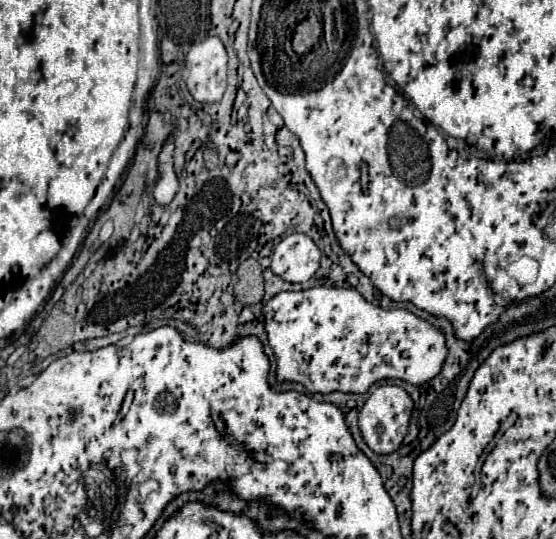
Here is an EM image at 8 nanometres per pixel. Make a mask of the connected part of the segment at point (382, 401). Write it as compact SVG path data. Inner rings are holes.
M384 384L380 386L368 400L366 404L362 406L358 414L358 426L360 432L362 432L362 438L364 442L374 450L374 452L380 452L380 454L388 454L388 452L394 452L394 448L398 448L406 436L408 426L410 424L410 418L415 409L415 403L412 402L410 394L400 388L400 386L390 386L390 384Z

